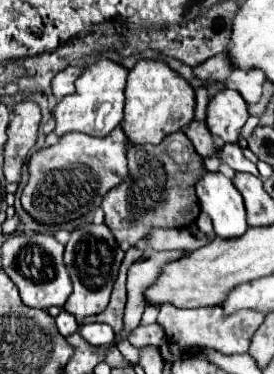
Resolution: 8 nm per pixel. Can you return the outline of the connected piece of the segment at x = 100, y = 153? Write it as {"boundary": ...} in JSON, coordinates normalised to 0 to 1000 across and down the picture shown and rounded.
{"boundary":[[[434,337],[383,369],[252,353],[208,385],[128,406],[106,428],[106,487],[84,503],[77,545],[142,594],[230,599],[310,578],[369,545],[369,529],[471,465],[464,374]]]}

